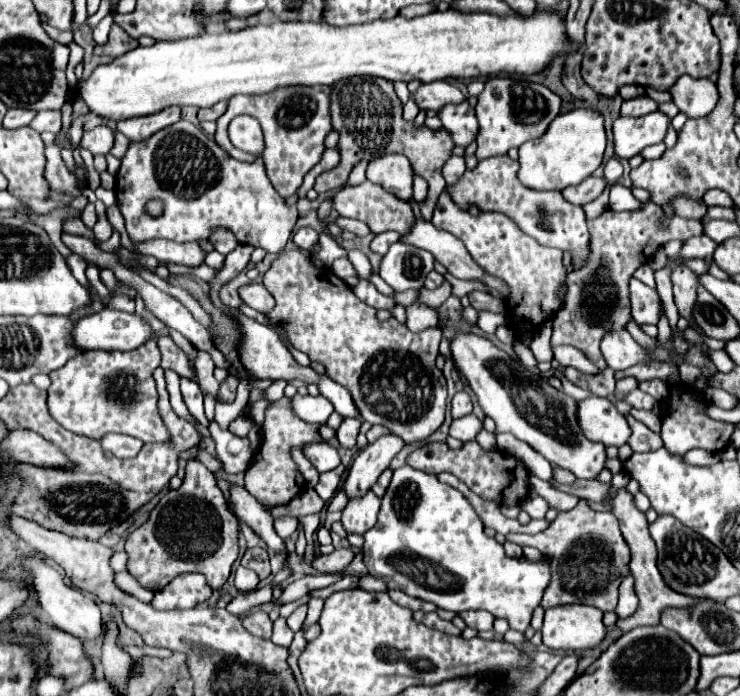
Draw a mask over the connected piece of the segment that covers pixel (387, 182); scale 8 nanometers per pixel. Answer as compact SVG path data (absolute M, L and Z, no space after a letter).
M388 154L372 160L368 164L366 176L370 182L380 184L382 188L386 188L388 192L392 192L396 198L404 202L412 198L414 172L402 154Z

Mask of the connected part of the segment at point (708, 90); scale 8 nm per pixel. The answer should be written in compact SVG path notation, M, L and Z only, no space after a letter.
M680 76L678 82L670 88L670 94L680 112L692 120L708 116L708 112L712 112L720 100L718 86L710 78L696 80L690 76Z

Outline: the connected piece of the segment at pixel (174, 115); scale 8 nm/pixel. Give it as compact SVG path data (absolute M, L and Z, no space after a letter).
M164 108L152 116L136 116L136 120L120 120L118 130L130 140L146 140L154 132L178 122L182 118L182 108Z

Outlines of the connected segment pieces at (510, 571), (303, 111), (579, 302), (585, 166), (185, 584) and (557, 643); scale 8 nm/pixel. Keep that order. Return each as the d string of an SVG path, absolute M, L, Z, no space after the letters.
M410 466L394 470L392 482L382 496L378 522L364 534L362 554L368 574L388 582L392 588L398 588L408 596L418 596L420 600L430 600L438 608L456 614L464 610L488 610L494 618L506 618L510 628L518 632L524 632L530 626L532 612L540 604L542 592L550 582L548 562L532 564L506 556L502 544L484 534L482 520L458 490L438 482L436 476Z
M290 86L278 88L276 92L260 94L260 96L232 96L228 100L228 110L218 118L216 142L236 160L254 160L256 156L236 148L228 140L228 124L238 114L248 114L260 120L264 132L264 150L258 154L266 166L266 174L272 180L274 188L284 196L290 198L302 186L304 174L322 158L324 152L324 138L332 130L330 124L330 108L328 108L328 88L324 86Z
M646 202L642 210L636 212L614 212L606 208L598 218L588 220L590 230L590 258L586 268L574 270L568 274L568 294L566 306L556 314L554 332L552 332L552 346L570 344L582 350L594 366L600 370L606 368L606 362L600 352L602 334L610 328L624 328L630 316L630 302L628 302L628 280L632 278L634 270L646 264L654 252L668 240L686 240L690 236L702 234L702 226L698 220L670 220L664 216L664 210L658 204Z
M576 108L566 114L556 116L548 126L548 132L540 136L540 140L532 140L518 148L520 162L520 182L528 188L536 190L556 190L562 192L568 186L580 184L602 164L602 156L606 150L606 132L604 118L598 110L592 108Z
M180 574L170 584L154 594L152 606L156 610L184 610L206 602L212 588L200 574Z
M582 604L548 608L542 626L542 642L552 650L566 652L596 648L606 636L602 618L604 612Z

